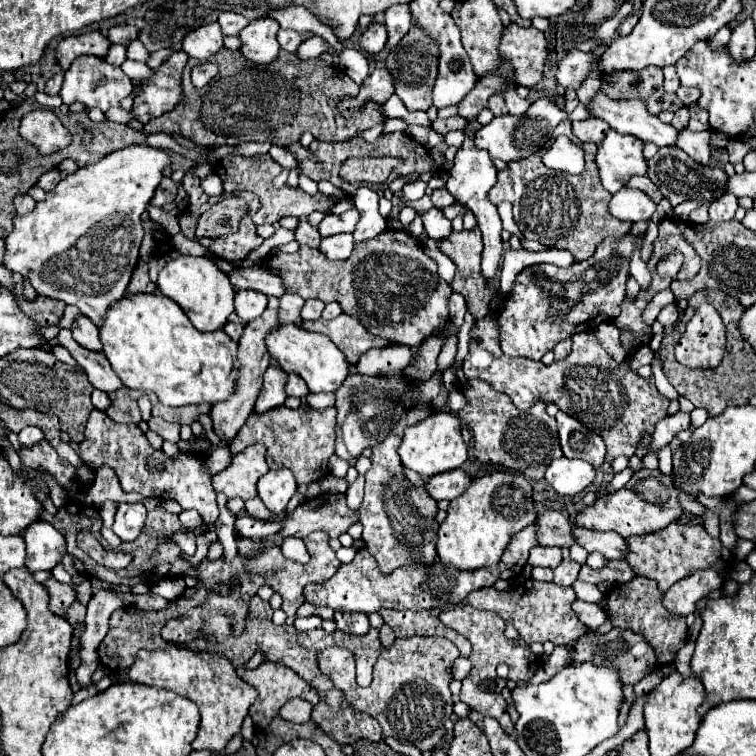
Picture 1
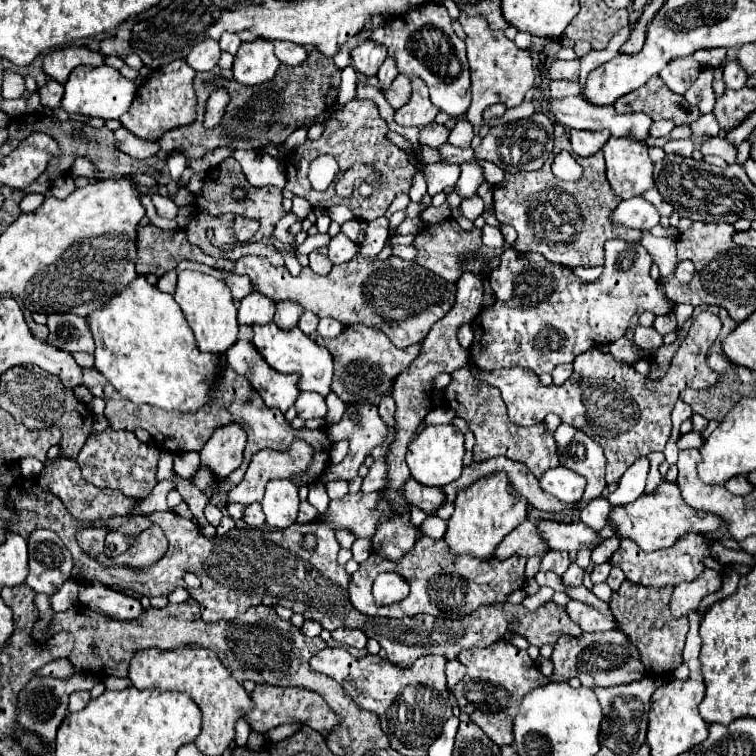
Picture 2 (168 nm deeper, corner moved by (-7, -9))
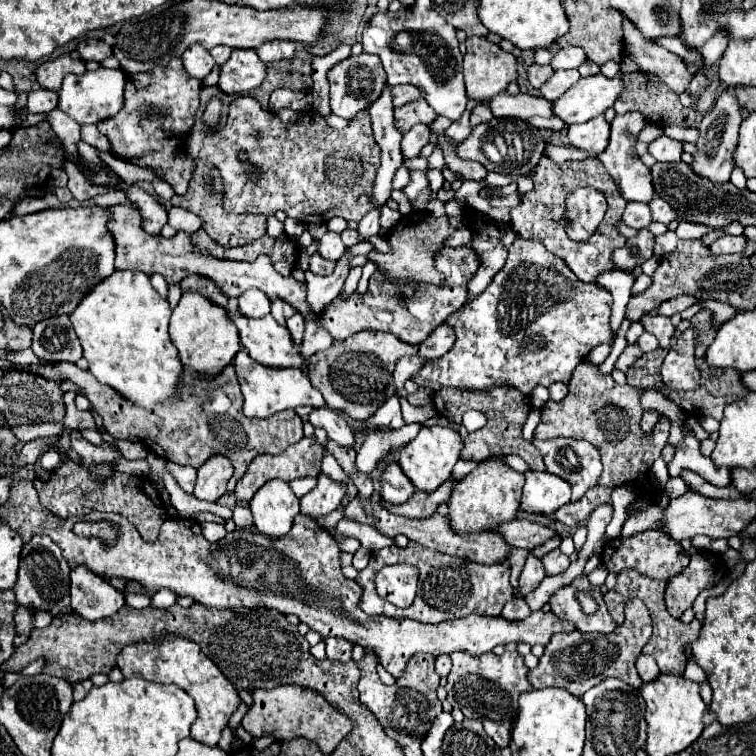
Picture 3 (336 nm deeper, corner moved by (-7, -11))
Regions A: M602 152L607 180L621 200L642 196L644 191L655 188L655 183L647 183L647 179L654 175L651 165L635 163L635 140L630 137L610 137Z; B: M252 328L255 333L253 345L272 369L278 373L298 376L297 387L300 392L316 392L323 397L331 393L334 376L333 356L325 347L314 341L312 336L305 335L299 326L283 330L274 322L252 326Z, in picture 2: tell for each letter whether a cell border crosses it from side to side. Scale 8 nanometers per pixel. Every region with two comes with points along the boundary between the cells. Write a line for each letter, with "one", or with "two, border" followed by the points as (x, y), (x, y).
A: one
B: one

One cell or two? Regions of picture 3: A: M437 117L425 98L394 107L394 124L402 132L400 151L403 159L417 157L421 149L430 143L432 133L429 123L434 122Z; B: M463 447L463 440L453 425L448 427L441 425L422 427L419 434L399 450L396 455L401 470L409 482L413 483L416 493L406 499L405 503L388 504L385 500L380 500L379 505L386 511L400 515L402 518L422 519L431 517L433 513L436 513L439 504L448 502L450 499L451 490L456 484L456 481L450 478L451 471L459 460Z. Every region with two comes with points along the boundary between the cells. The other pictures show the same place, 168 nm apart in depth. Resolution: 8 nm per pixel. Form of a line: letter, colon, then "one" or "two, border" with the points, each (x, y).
A: two, border (428, 126), (424, 123), (418, 123), (402, 133)
B: two, border (450, 478), (430, 492), (416, 490)

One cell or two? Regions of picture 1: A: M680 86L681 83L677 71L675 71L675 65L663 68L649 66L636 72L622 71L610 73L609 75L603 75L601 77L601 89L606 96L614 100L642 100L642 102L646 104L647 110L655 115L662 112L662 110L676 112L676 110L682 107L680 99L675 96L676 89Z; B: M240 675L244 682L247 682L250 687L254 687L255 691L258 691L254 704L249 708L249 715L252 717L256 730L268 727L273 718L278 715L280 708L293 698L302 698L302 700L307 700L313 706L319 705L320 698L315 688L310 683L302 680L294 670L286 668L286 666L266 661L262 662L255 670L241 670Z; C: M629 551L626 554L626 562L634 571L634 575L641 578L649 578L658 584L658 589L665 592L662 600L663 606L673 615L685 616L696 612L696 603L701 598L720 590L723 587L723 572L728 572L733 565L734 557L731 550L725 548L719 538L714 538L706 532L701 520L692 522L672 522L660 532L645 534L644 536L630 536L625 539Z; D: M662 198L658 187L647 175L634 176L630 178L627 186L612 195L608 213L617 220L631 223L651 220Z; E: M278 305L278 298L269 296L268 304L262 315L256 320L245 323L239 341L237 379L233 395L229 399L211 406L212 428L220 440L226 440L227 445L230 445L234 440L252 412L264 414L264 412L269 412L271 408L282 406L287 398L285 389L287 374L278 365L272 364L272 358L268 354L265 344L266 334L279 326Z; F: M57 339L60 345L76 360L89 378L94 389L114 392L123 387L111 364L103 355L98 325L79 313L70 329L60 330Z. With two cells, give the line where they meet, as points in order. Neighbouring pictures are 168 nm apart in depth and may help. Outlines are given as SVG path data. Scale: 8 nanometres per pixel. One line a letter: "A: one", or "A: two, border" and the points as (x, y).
A: two, border (662, 68), (662, 86), (667, 91), (674, 93)
B: one
C: two, border (720, 574), (712, 568), (698, 569), (678, 579), (665, 592)
D: two, border (627, 186), (643, 191), (656, 204)
E: two, border (271, 363), (261, 376), (261, 388), (254, 402), (254, 410)
F: two, border (70, 329), (73, 338), (83, 347), (100, 351)

